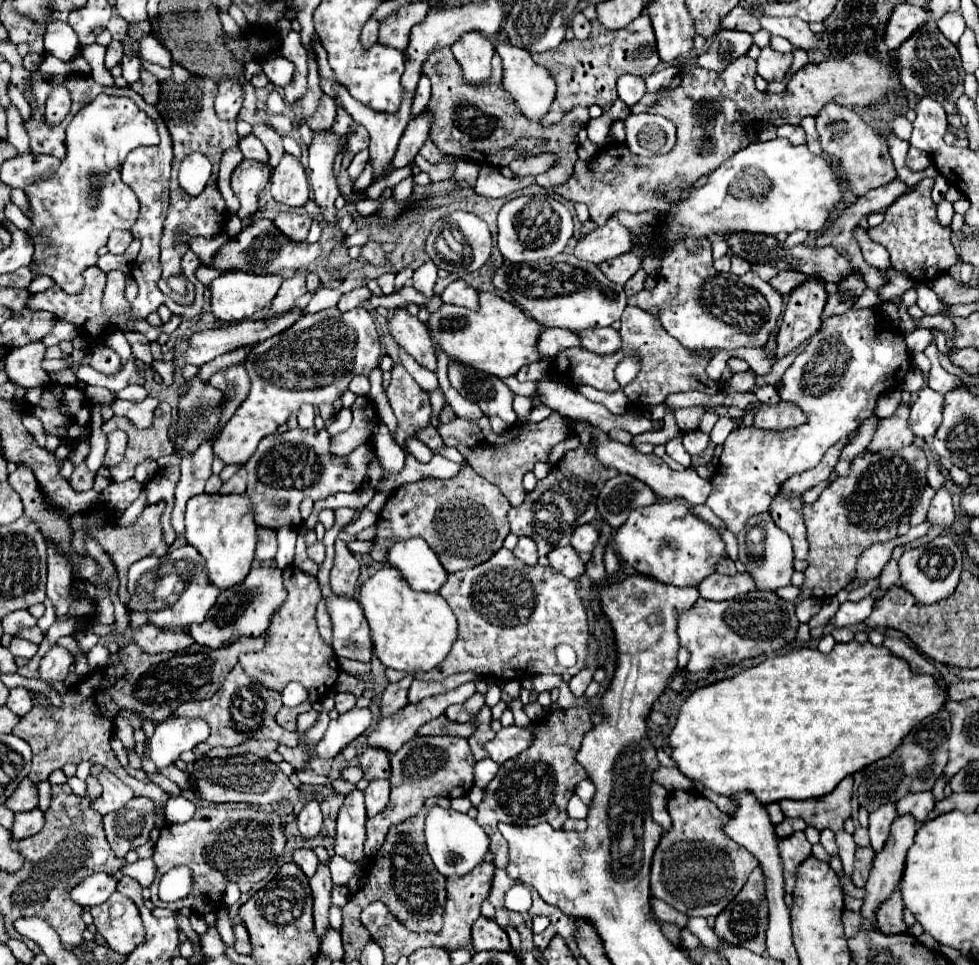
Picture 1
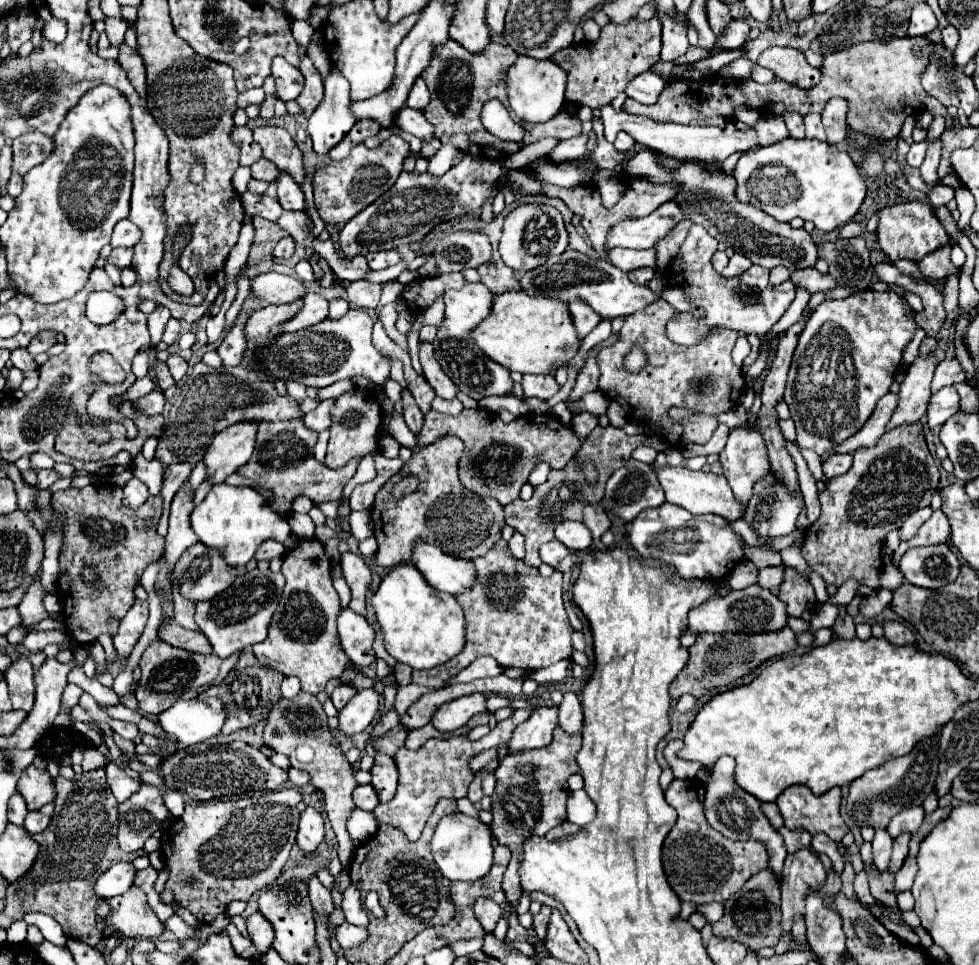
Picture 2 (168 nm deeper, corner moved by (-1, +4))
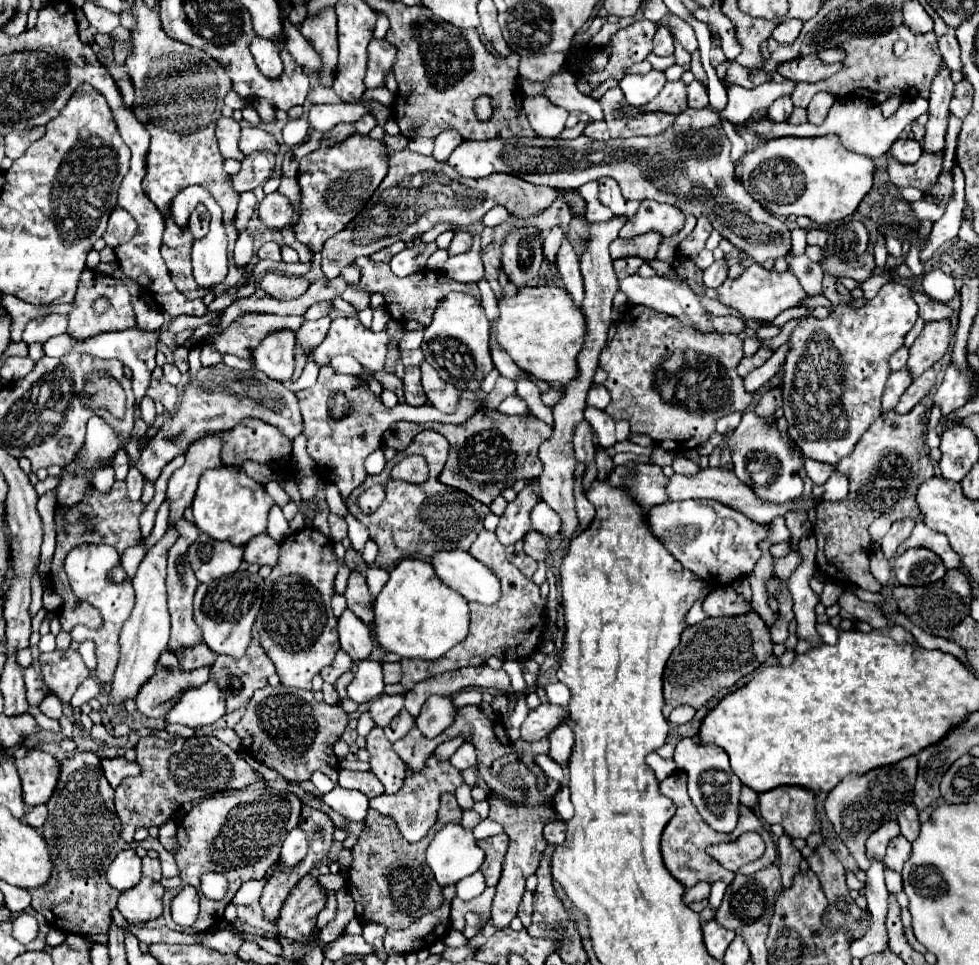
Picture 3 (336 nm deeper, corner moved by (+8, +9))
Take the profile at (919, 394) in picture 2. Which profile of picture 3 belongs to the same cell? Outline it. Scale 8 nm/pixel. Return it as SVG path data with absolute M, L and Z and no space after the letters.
M949 320L925 324L919 338L909 348L907 370L911 374L911 380L919 378L927 368L931 368L945 354L949 340L951 340Z

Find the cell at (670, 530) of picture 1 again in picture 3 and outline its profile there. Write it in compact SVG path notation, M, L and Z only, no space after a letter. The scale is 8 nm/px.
M683 500L653 506L645 512L645 524L683 568L717 586L727 586L733 580L751 574L755 562L761 558L759 544L767 536L767 526L755 524L739 512L707 500Z

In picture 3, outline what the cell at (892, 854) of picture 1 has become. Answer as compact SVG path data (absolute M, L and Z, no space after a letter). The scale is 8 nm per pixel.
M897 836L889 842L887 846L887 854L883 858L883 864L895 872L901 872L903 864L907 862L911 854L911 842L905 838L905 836Z

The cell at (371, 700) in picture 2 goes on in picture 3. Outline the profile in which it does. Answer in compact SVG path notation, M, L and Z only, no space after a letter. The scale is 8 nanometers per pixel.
M363 660L355 672L353 682L347 686L347 696L355 704L371 702L383 694L383 674L377 660Z

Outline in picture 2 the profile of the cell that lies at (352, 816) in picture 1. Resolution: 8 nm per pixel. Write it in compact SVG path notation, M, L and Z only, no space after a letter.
M358 785L356 791L352 793L352 797L354 797L356 807L366 809L366 811L374 811L374 807L380 803L380 799L378 799L372 785Z

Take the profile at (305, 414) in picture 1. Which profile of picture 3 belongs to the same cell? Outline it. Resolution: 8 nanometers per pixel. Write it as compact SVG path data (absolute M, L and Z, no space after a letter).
M291 330L269 334L255 348L255 368L273 380L289 382L295 370L295 334Z

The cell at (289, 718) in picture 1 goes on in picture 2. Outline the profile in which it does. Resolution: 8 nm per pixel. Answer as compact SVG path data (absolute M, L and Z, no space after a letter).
M300 691L292 699L280 699L272 705L272 711L266 717L266 727L262 733L264 745L274 749L276 753L284 753L290 759L290 767L308 771L312 775L312 785L324 793L324 809L328 819L332 821L332 829L338 839L338 859L344 867L350 865L354 855L354 843L346 831L346 819L354 807L352 791L356 787L356 779L352 775L352 765L346 761L340 743L332 737L328 727L328 717L322 709L322 703L304 691Z

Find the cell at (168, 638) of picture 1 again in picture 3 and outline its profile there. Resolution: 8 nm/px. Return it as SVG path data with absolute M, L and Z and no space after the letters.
M199 642L197 646L179 650L177 658L179 658L183 670L193 670L193 668L209 666L209 664L215 662L215 654L209 650L209 646L205 642Z

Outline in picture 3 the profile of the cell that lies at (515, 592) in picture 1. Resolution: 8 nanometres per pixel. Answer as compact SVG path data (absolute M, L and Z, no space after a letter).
M481 530L477 540L471 544L469 554L489 566L489 570L499 578L501 582L501 598L491 604L479 604L479 602L469 602L471 610L471 630L459 646L453 646L443 658L437 658L434 661L425 661L421 659L402 659L401 668L403 668L403 678L401 686L405 690L411 690L417 682L427 680L431 676L459 670L465 666L479 666L485 664L491 656L497 656L499 660L505 662L521 662L531 658L543 640L545 628L547 628L547 600L541 598L539 586L523 576L507 558L505 558L505 546L497 540L497 536L489 530Z

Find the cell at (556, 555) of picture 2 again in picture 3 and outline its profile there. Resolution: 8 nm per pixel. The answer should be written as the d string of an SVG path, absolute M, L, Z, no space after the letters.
M527 532L527 536L523 538L525 540L525 552L537 560L537 562L543 562L547 558L547 538L539 532Z

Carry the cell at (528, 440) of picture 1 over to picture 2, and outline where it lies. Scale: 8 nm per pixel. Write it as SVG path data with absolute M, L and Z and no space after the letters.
M464 409L460 415L452 417L452 415L444 415L444 413L438 413L438 411L428 411L424 415L424 427L420 429L420 435L416 435L418 439L418 445L412 449L412 451L418 451L426 445L432 443L432 439L436 437L442 437L442 435L454 435L454 437L460 437L464 441L464 451L462 451L462 457L460 457L460 481L466 489L482 495L482 497L492 497L492 499L498 499L500 505L508 505L512 501L518 499L520 495L520 489L522 485L528 481L528 475L532 473L532 469L536 467L538 461L548 461L552 469L560 469L564 467L574 455L576 451L580 449L580 441L578 437L554 415L550 413L544 413L544 415L534 415L534 413L528 413L524 417L518 417L514 419L512 423L504 423L496 413L492 411L486 411L486 409Z

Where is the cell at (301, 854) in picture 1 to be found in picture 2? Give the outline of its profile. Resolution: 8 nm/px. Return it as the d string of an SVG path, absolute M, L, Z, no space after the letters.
M318 877L308 879L308 889L310 889L310 901L314 911L320 911L320 915L328 915L334 909L334 901L332 901L332 893L330 889L326 889Z

